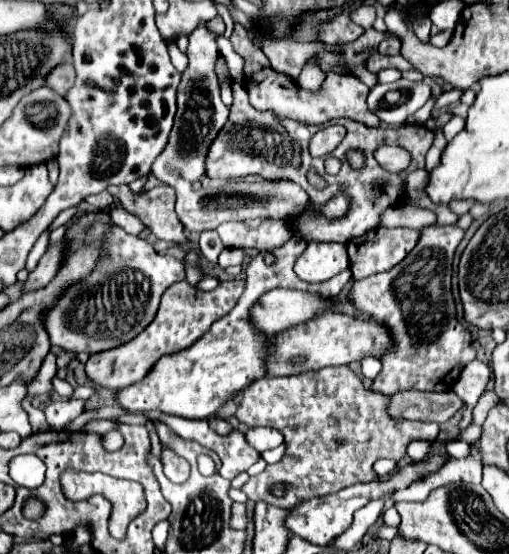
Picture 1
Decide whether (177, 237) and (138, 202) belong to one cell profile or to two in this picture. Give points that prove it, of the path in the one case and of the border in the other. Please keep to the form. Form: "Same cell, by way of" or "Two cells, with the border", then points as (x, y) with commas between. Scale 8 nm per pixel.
Same cell, by way of (155, 223)

